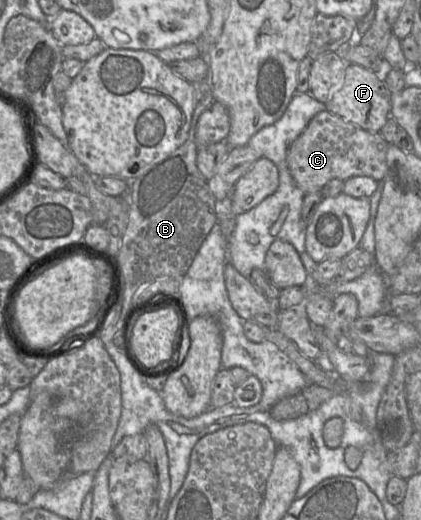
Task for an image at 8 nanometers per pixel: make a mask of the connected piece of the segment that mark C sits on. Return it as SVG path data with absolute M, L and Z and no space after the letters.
M327 110L316 114L305 130L291 144L287 165L296 186L304 193L320 192L331 179L347 180L367 176L384 180L387 173L386 154L389 143L378 133L371 133Z

